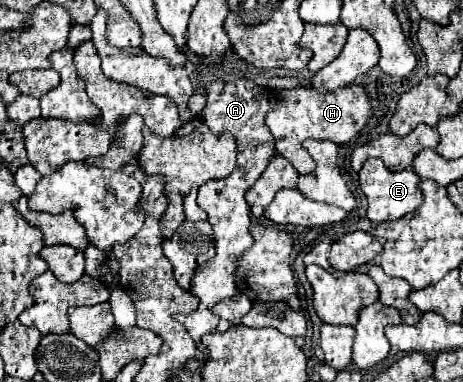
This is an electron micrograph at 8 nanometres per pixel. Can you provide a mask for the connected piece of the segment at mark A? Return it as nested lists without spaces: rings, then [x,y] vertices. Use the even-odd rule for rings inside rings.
[[[235,79],[235,81],[209,81],[205,89],[207,89],[207,105],[201,117],[215,133],[235,135],[237,167],[229,177],[209,181],[199,187],[197,203],[203,211],[207,211],[207,221],[213,225],[217,255],[213,261],[199,267],[192,281],[190,292],[199,298],[197,313],[175,317],[185,325],[187,333],[193,335],[195,341],[201,341],[203,335],[213,333],[213,329],[219,323],[219,317],[211,313],[211,305],[221,301],[223,297],[231,297],[237,293],[233,269],[237,267],[237,257],[241,257],[241,253],[249,249],[249,245],[253,245],[253,237],[249,233],[251,209],[249,203],[245,201],[245,193],[261,177],[261,173],[275,155],[275,141],[273,135],[269,133],[269,127],[265,125],[265,113],[269,111],[269,91],[265,87],[257,85],[251,79]]]

